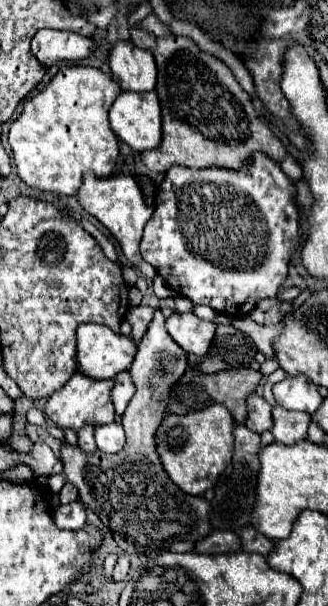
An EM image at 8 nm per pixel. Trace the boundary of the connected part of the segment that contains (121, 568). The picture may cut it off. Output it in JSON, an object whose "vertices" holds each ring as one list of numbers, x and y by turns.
{"vertices":[[121,555,119,561,117,561,117,565,115,565,113,579,115,579,117,583,121,583,121,581,127,577,127,573,129,573,129,557,127,557,127,555]]}

